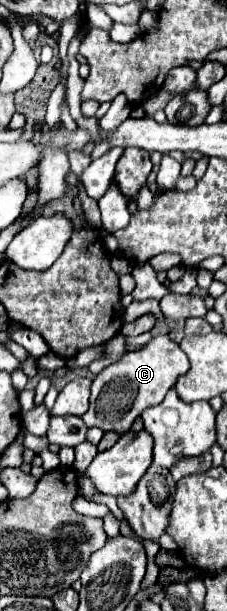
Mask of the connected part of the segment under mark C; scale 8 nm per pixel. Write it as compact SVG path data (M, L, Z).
M156 336L140 350L126 352L118 362L104 368L92 382L90 408L82 416L86 426L98 426L104 432L126 434L134 420L150 406L160 404L166 392L176 384L178 376L188 372L186 354L168 336Z

